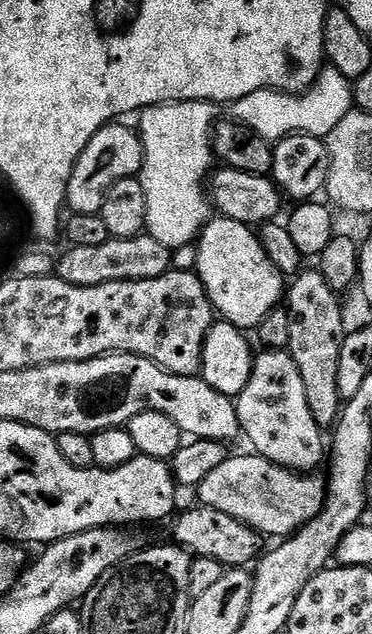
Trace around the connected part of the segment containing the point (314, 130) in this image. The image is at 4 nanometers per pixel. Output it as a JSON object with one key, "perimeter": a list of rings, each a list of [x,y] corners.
{"perimeter":[[[323,68],[312,88],[304,93],[281,93],[279,89],[261,89],[244,95],[244,99],[233,102],[233,120],[249,125],[265,141],[277,143],[294,133],[307,133],[313,137],[329,138],[330,132],[355,108],[354,86],[340,71]]]}

